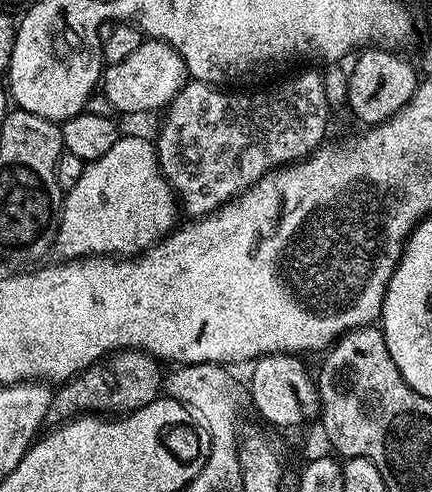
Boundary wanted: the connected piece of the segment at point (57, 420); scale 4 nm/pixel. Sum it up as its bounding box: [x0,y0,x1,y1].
[47,349,162,425]

